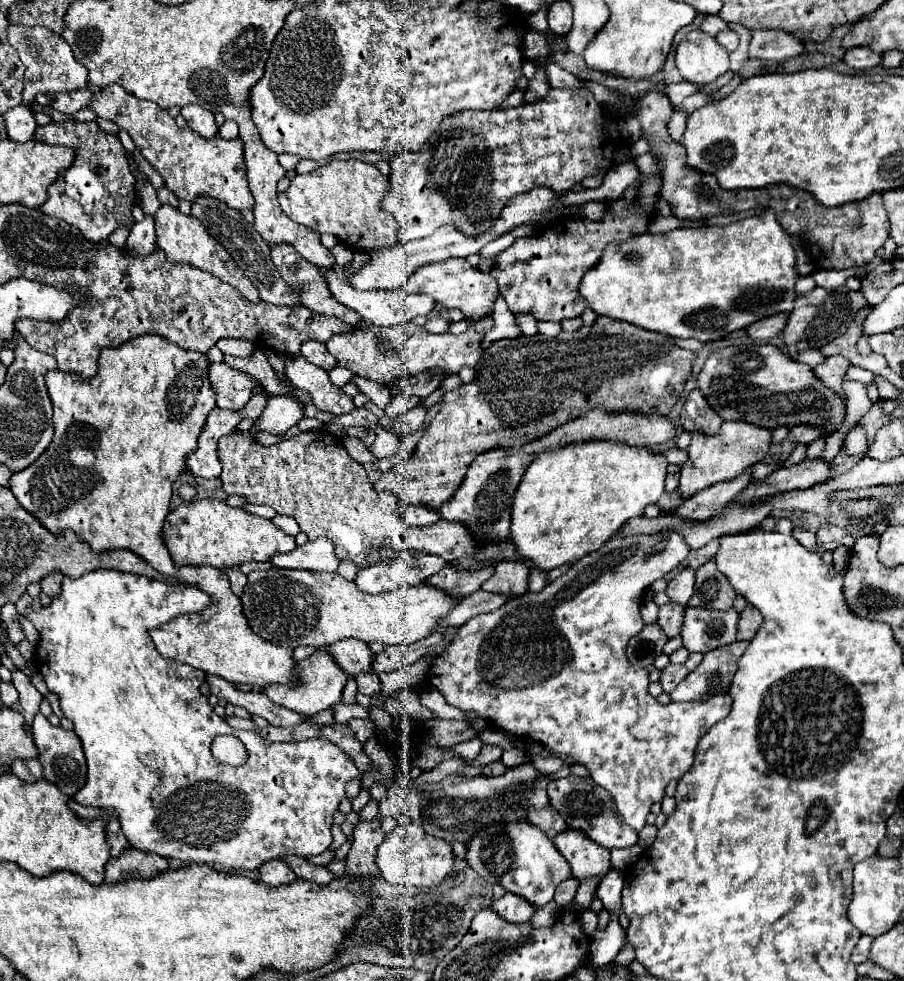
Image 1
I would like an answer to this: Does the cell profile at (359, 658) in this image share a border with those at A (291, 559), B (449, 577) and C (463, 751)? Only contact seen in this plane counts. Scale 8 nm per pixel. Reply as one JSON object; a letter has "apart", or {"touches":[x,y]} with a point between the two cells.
{"A":"apart","B":"apart","C":"apart"}

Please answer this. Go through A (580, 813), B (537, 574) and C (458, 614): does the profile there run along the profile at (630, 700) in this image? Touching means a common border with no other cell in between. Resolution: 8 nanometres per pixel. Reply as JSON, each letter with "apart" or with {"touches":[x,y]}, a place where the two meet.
{"A":{"touches":[614,804]},"B":{"touches":[539,590]},"C":{"touches":[485,612]}}

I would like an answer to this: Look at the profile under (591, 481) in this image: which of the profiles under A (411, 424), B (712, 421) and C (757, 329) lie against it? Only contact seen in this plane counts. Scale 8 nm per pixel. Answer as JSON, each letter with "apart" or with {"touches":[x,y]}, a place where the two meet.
{"A":"apart","B":"apart","C":"apart"}

